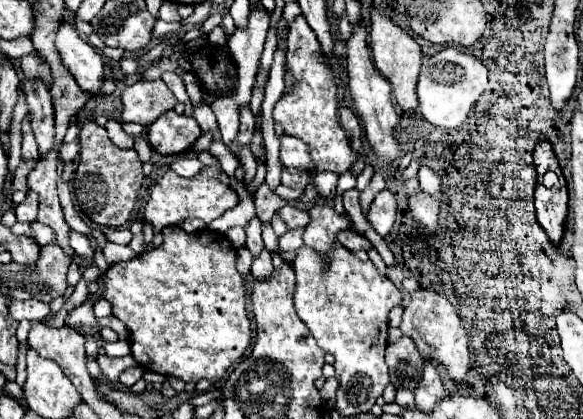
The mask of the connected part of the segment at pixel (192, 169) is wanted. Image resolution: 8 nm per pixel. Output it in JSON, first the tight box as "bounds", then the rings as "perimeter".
{"bounds":[172,157,202,177],"perimeter":[[[180,157],[172,163],[172,171],[176,171],[180,177],[194,177],[202,171],[202,163],[196,157]]]}

